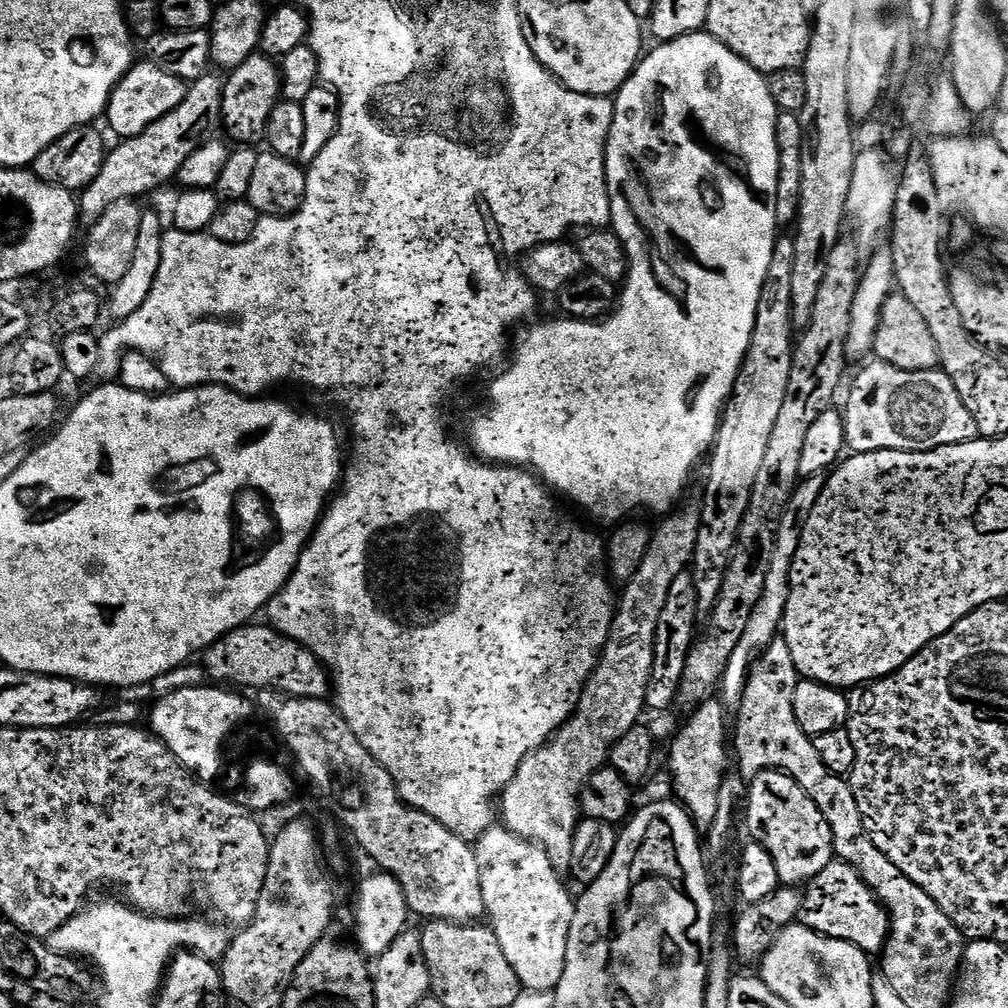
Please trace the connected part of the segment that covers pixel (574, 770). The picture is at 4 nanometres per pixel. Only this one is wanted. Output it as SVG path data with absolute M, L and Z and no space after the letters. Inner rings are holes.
M677 507L675 511L661 519L664 521L660 525L655 525L652 541L645 557L642 558L641 566L638 566L637 573L623 587L621 598L619 595L600 661L583 688L583 694L579 698L574 714L556 731L553 739L522 760L518 770L515 771L514 778L500 795L500 803L502 802L500 818L503 826L520 838L537 842L559 872L569 871L572 866L573 836L582 818L579 803L585 782L593 773L605 767L615 743L641 721L640 716L646 710L645 696L649 688L650 670L653 669L658 620L661 618L663 607L666 606L671 583L678 574L687 571L691 565L698 542L699 507L684 507Z

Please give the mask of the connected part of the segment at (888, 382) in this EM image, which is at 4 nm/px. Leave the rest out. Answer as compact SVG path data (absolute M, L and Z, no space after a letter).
M875 358L869 359L864 366L848 392L848 405L842 408L844 442L853 453L878 450L929 452L942 446L964 444L980 436L974 417L970 415L970 410L966 410L966 406L962 406L962 398L958 398L958 390L954 390L954 382L950 382L950 378L944 372L898 370L898 366L890 366L885 360Z

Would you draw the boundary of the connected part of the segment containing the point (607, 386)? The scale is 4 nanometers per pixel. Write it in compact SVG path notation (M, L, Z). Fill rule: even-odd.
M706 30L691 32L688 36L683 36L677 40L666 40L655 45L657 48L652 53L641 59L632 72L631 78L624 83L620 91L614 96L614 114L612 115L612 125L610 134L606 142L606 182L608 183L608 193L610 194L610 210L612 211L611 231L615 232L620 240L624 253L628 256L628 274L622 281L622 287L618 292L618 303L614 311L605 316L603 320L573 320L571 318L559 318L560 320L544 320L541 324L536 324L533 328L525 327L520 337L515 337L514 347L510 352L512 365L493 382L488 388L488 405L480 408L472 416L472 425L468 428L468 440L471 451L479 459L493 464L505 466L515 466L518 468L529 468L535 472L549 489L557 497L569 500L572 504L577 504L584 512L589 512L592 516L600 516L603 512L608 512L611 508L640 508L644 507L648 512L660 512L668 514L681 503L680 495L684 492L684 487L688 484L688 479L692 476L692 471L696 467L701 467L702 461L709 455L712 443L716 440L716 432L720 428L720 417L724 415L724 405L728 403L729 396L732 395L732 387L736 385L736 379L740 373L742 362L746 358L746 350L750 346L750 338L754 334L754 318L758 310L758 294L762 294L762 282L766 282L766 270L770 270L770 254L774 254L774 246L778 239L778 225L776 223L776 191L778 190L778 142L776 141L776 118L778 109L774 98L770 98L770 90L765 73L754 70L750 62L738 58L734 50L722 46L718 38L714 38Z

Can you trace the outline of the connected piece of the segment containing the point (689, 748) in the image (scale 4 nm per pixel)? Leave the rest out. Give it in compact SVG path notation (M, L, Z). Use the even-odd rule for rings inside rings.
M716 698L705 700L689 716L692 717L672 740L668 768L672 771L673 795L687 809L697 829L706 832L717 817L720 792L726 784L724 771L728 768L728 756L730 760L730 716L725 705Z

